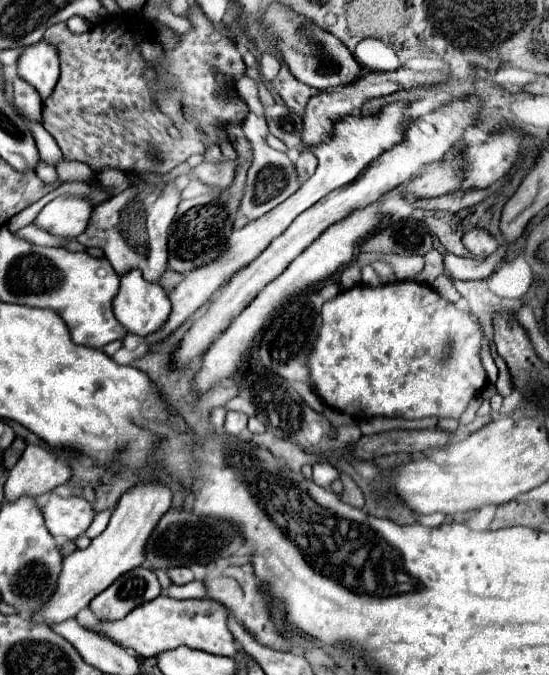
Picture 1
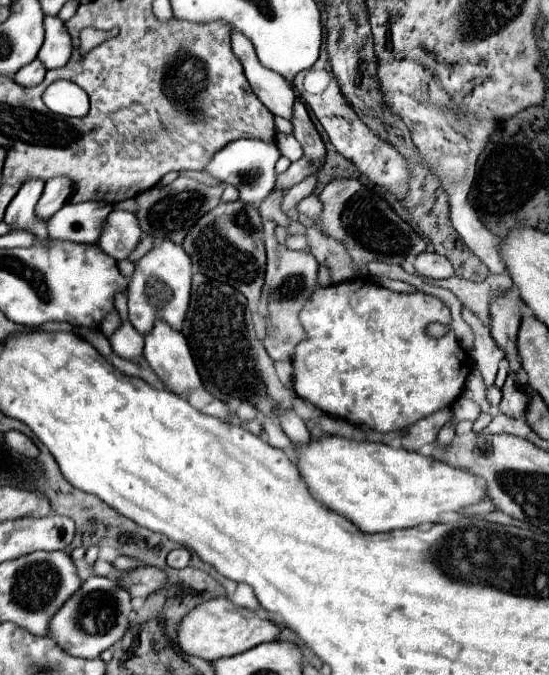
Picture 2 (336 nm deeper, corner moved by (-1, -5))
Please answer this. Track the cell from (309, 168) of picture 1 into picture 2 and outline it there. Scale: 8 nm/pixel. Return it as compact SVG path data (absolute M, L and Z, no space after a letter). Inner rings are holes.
M274 191L274 193L270 193L270 197L266 197L262 203L260 203L260 215L264 217L264 219L274 219L276 217L276 213L280 213L280 203L282 203L282 199L284 199L284 193L286 191Z

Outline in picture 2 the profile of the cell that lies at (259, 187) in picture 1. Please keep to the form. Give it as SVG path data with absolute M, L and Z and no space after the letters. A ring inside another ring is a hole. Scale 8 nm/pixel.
M238 139L220 149L214 159L208 163L206 171L224 183L232 183L238 191L242 201L246 203L260 203L264 201L276 187L276 171L274 165L280 159L280 149L272 141L258 141L258 139Z

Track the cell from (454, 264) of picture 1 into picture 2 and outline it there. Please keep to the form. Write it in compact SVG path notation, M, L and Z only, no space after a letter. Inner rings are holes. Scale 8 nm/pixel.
M428 251L420 253L414 267L420 275L432 277L432 279L446 279L454 275L454 267L450 265L450 261L446 261L446 257L438 253L428 253Z

